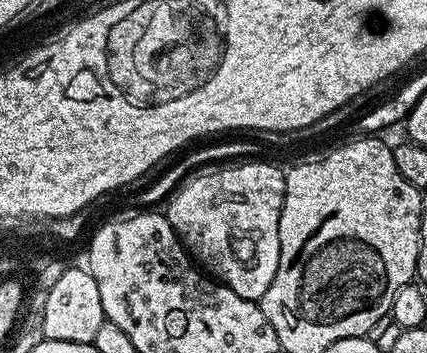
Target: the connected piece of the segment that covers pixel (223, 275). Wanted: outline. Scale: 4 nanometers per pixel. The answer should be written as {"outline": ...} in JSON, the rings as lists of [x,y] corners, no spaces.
{"outline":[[[236,161],[231,165],[216,165],[211,169],[204,169],[199,173],[192,173],[176,187],[166,203],[166,206],[168,205],[166,214],[170,221],[170,225],[176,230],[176,234],[180,236],[189,256],[191,256],[191,258],[195,260],[211,278],[223,283],[225,287],[234,289],[234,293],[238,293],[238,297],[246,297],[253,301],[259,301],[259,299],[264,296],[266,289],[270,289],[270,281],[274,281],[274,273],[278,273],[278,257],[280,256],[280,246],[278,245],[278,221],[282,217],[285,176],[285,172],[283,170],[279,171],[272,163],[256,162],[260,161]]]}

